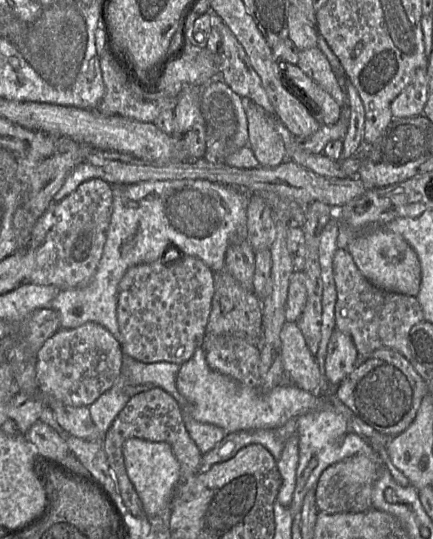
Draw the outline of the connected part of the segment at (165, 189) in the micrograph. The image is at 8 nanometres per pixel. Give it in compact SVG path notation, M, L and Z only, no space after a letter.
M206 179L149 180L112 185L112 214L101 259L92 279L85 285L61 290L50 307L60 318L60 329L77 328L87 322L105 327L117 340L121 332L117 320L118 286L126 271L135 265L162 259L168 247L201 259L213 273L225 268L225 255L232 241L248 240L247 207L251 194Z

